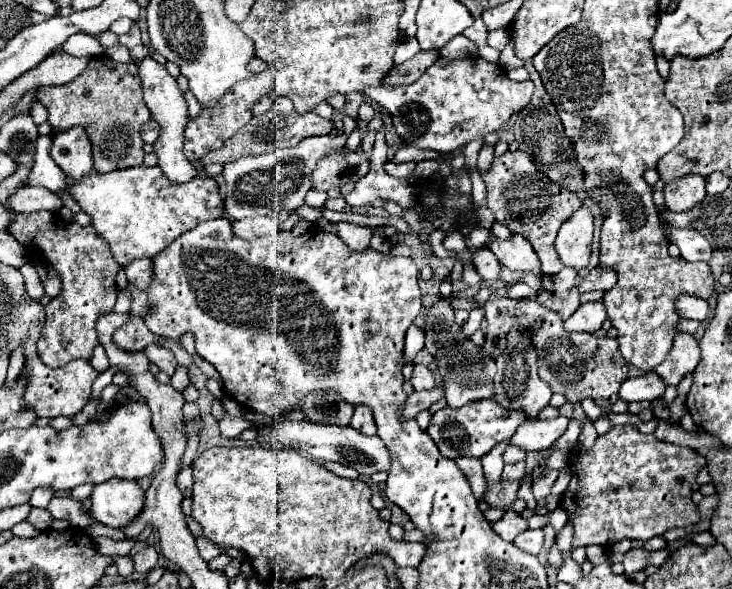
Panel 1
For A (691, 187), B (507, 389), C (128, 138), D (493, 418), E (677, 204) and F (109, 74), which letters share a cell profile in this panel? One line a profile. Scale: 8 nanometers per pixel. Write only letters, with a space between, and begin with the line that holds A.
A E
B
C F
D

